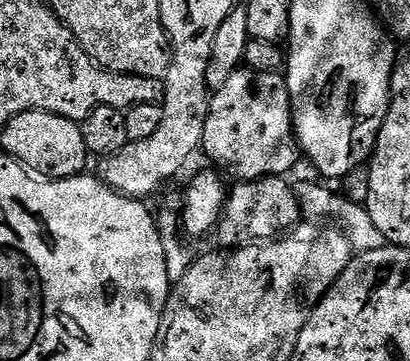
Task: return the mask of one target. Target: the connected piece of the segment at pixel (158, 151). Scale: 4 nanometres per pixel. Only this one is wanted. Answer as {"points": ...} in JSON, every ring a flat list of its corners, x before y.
{"points":[[164,24,164,29,172,49,172,58,165,77,161,123,152,137,128,141,117,155,100,163,104,172,102,175,112,188,136,198,147,198,163,182,173,177,188,162,194,151,200,149,210,104,207,72,217,32,211,32,211,36,203,36,203,32,191,32,191,36,183,36,183,40,172,41,175,32,169,32,171,24]]}

